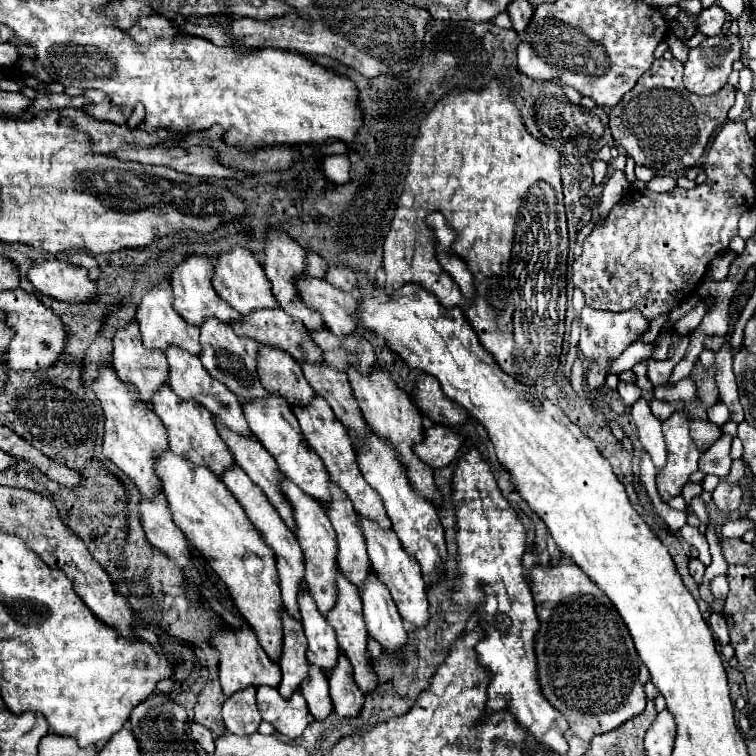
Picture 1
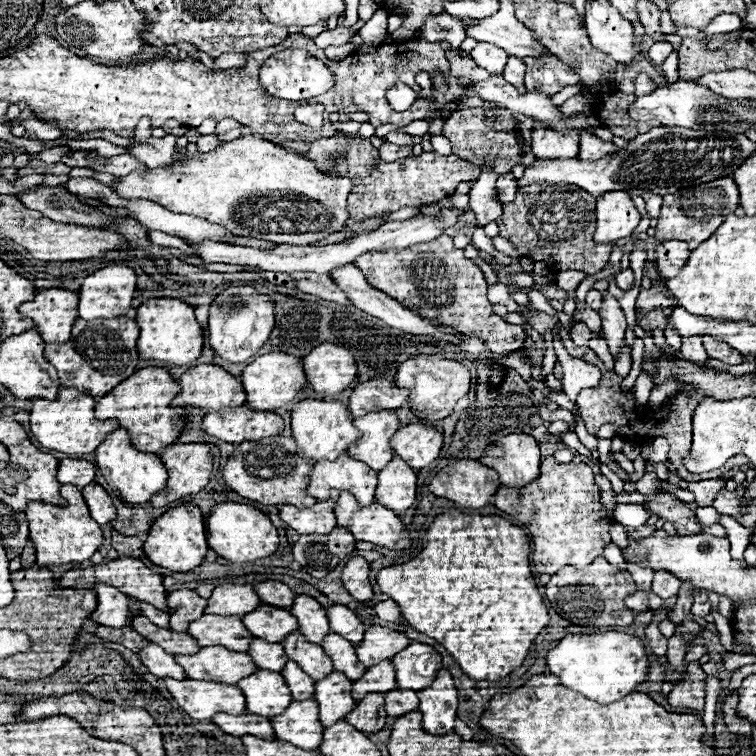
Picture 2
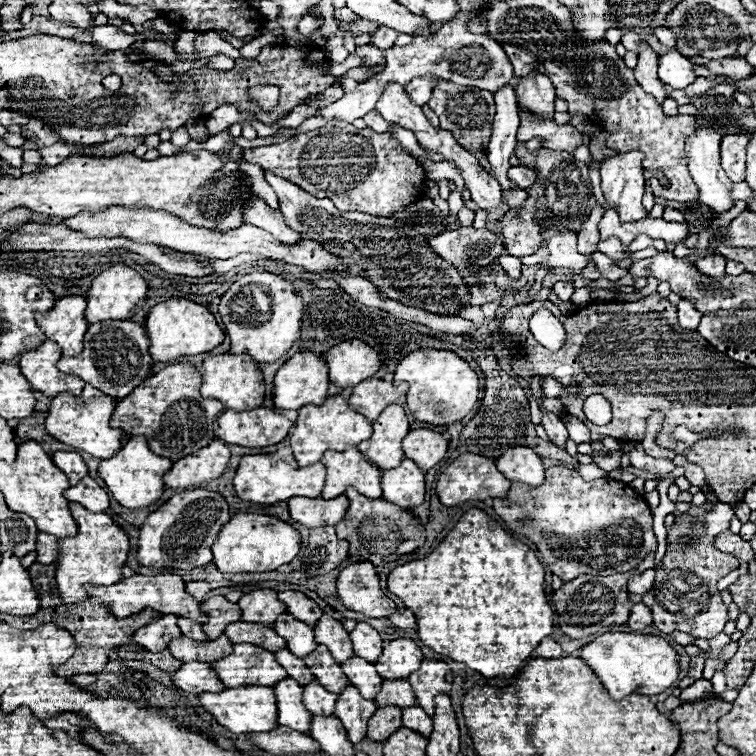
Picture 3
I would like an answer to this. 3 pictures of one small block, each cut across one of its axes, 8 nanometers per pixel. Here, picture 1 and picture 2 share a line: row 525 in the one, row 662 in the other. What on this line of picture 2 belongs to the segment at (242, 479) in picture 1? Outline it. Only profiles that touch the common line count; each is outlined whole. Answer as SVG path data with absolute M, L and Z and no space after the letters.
M252 638L250 648L248 648L250 658L260 670L270 670L270 672L280 672L284 668L284 648L274 642L260 642L260 638Z

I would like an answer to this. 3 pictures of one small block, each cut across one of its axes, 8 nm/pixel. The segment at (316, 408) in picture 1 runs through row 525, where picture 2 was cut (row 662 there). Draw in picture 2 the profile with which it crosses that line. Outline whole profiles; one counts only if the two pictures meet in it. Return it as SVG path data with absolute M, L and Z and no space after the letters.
M380 662L376 666L366 668L364 676L360 680L352 682L352 698L360 700L364 698L368 692L386 692L386 690L394 690L396 688L396 672L392 662Z

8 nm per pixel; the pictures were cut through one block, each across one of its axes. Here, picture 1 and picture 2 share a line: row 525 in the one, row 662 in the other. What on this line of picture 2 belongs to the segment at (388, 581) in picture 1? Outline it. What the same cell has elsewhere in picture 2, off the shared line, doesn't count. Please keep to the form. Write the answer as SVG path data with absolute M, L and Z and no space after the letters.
M370 626L364 632L364 640L360 642L360 646L356 644L356 656L364 666L374 666L376 662L390 660L408 644L410 640L402 632L394 632L382 626Z

